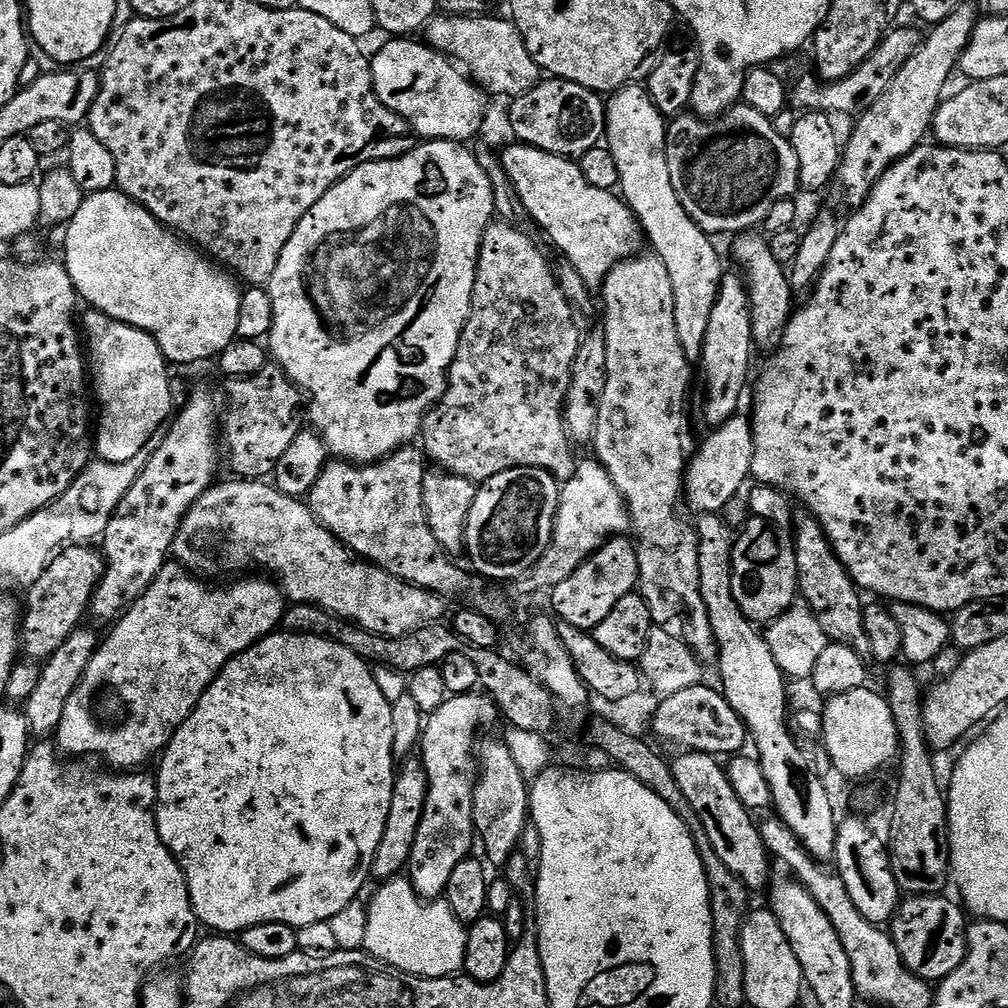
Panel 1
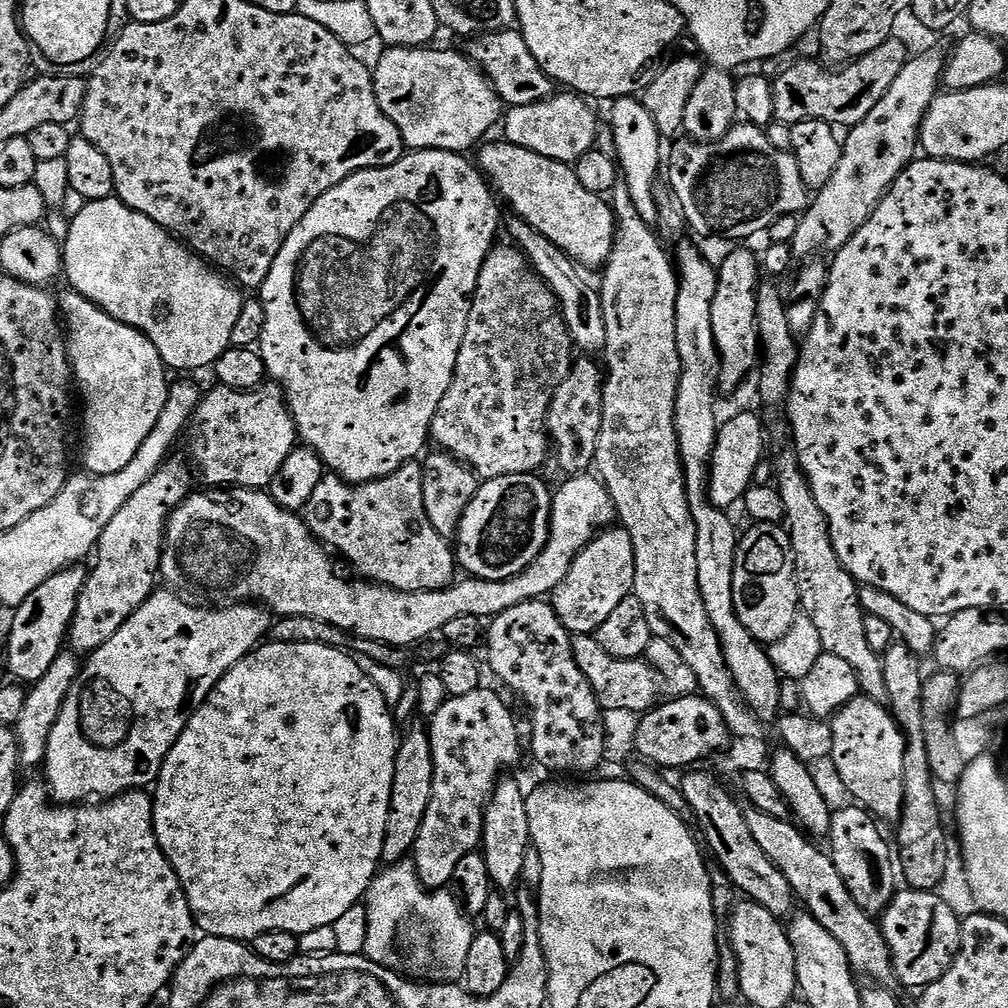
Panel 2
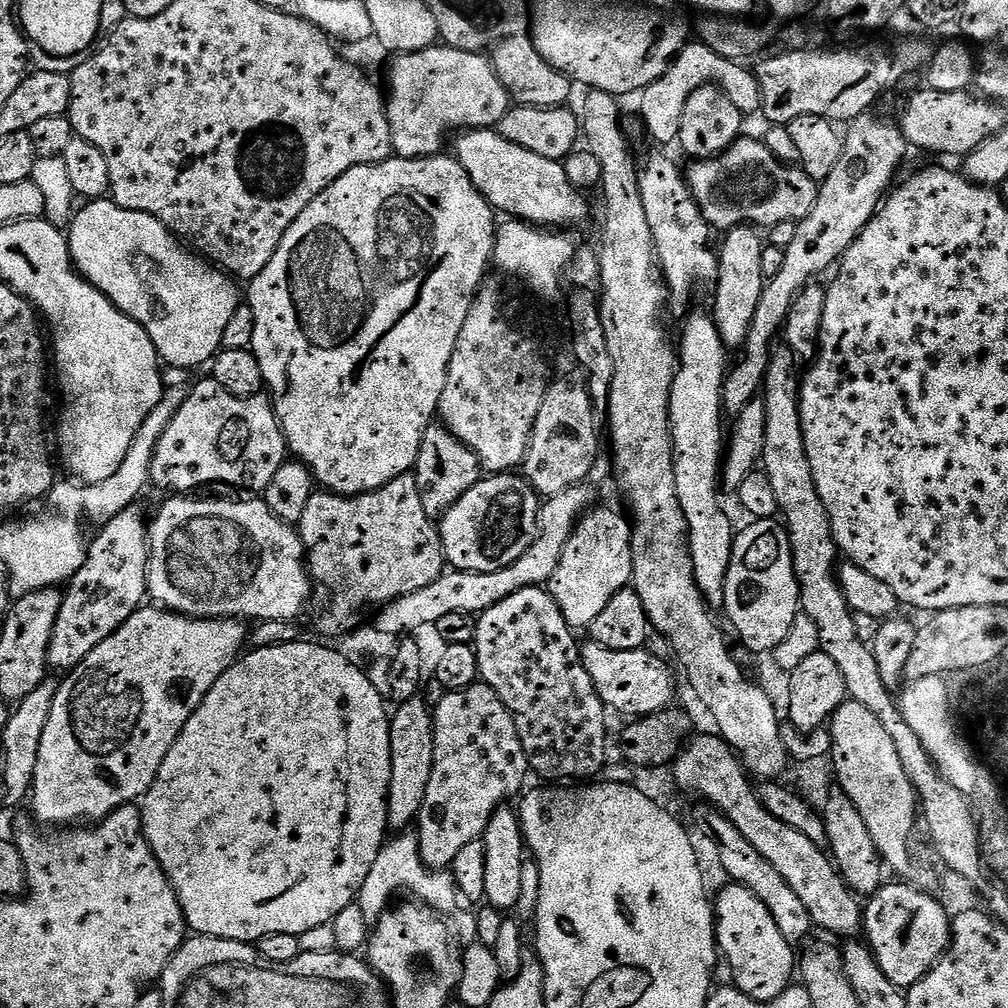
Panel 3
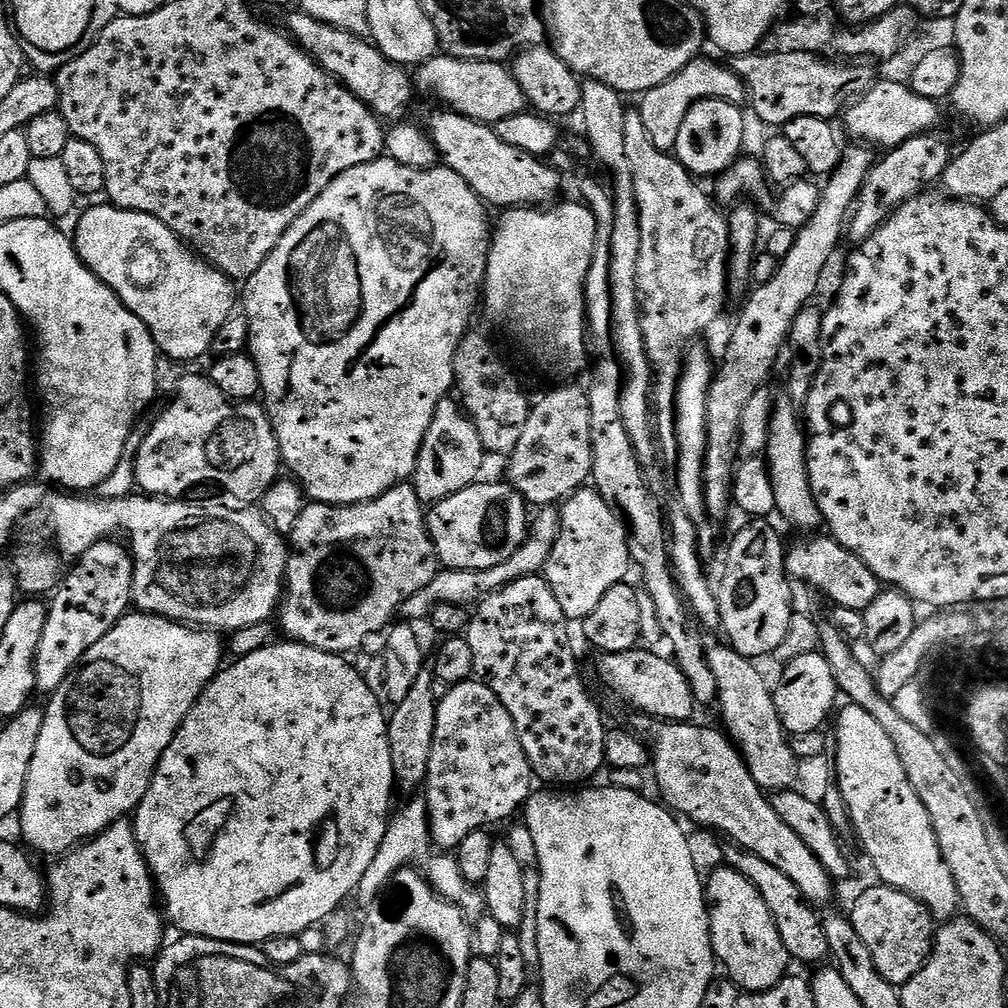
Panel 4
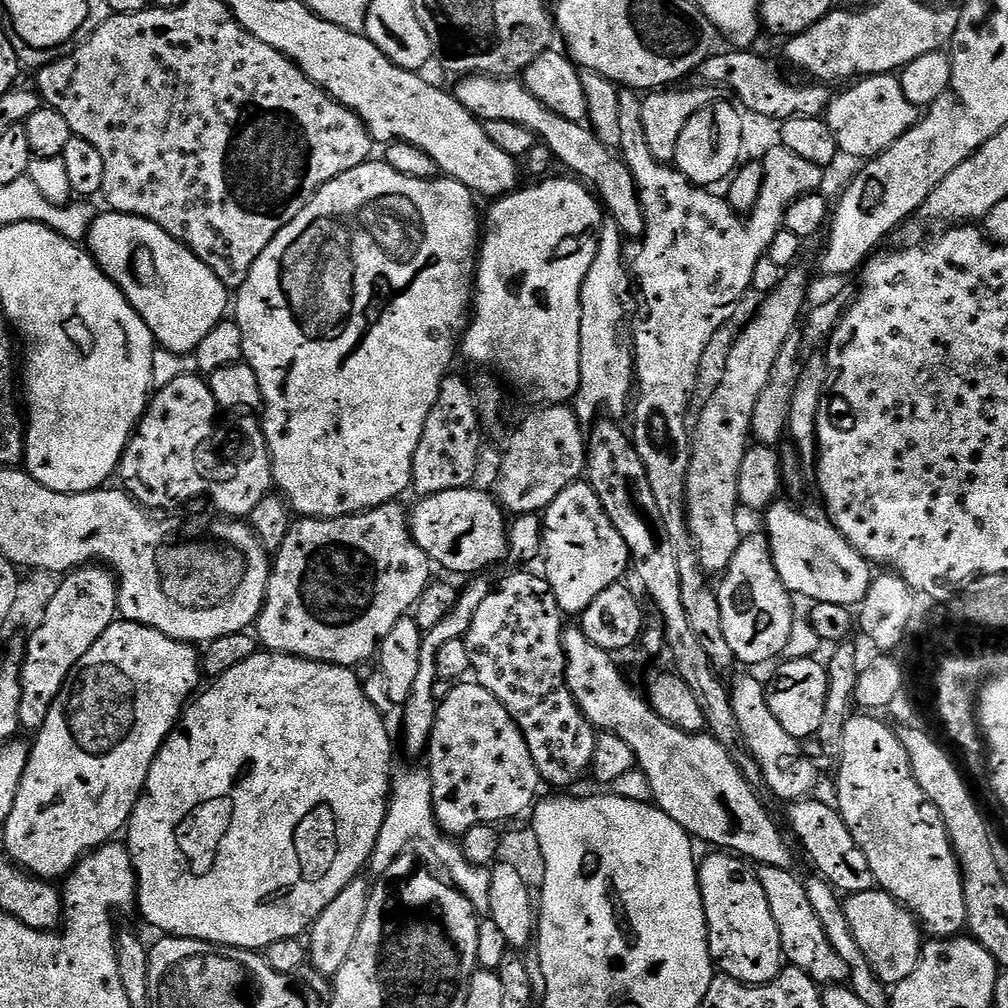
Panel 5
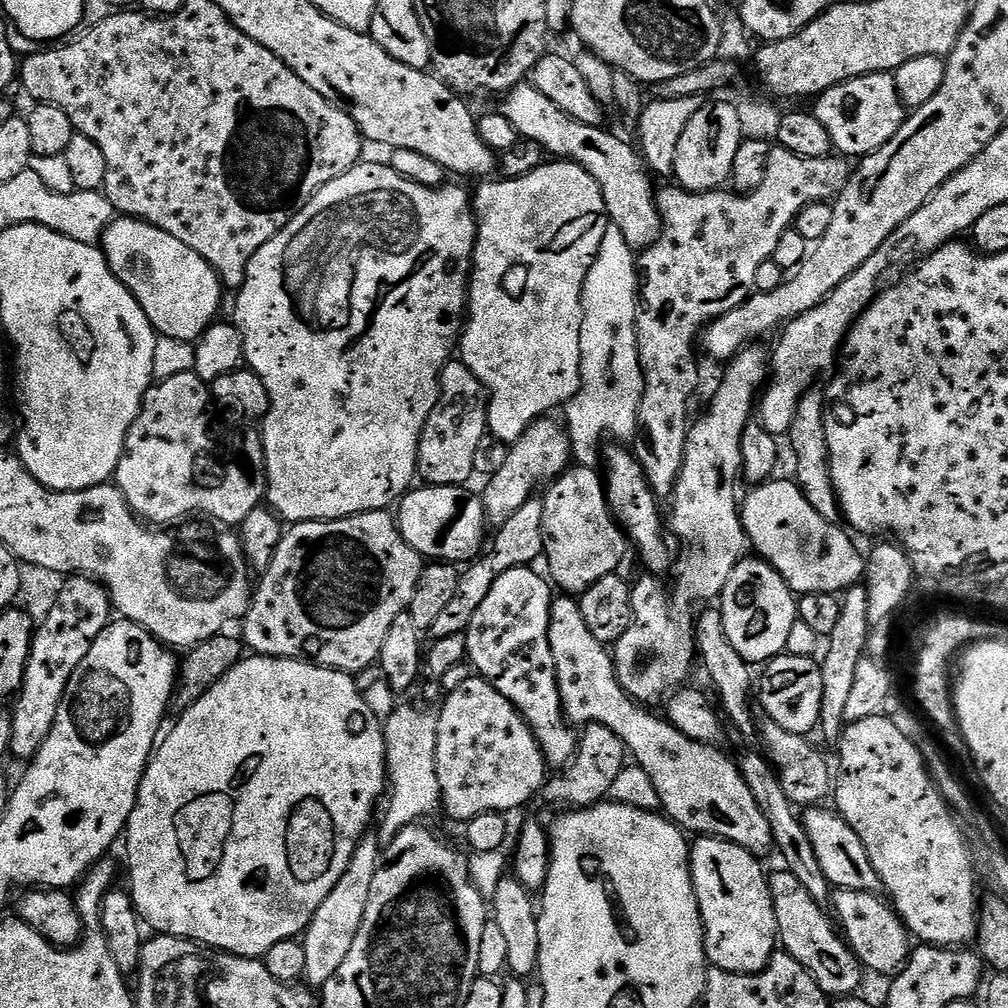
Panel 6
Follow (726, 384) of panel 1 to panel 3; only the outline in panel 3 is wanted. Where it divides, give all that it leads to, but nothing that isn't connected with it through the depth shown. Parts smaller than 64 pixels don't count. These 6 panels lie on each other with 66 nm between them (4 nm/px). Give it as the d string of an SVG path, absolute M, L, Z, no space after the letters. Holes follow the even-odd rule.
M752 226L732 228L723 233L722 239L724 241L721 244L719 241L718 244L718 270L714 281L716 301L710 307L710 315L718 326L718 334L724 347L740 350L748 337L748 327L754 318L754 310L758 310L758 302L764 293L766 281L762 274L762 250L766 244L761 233Z

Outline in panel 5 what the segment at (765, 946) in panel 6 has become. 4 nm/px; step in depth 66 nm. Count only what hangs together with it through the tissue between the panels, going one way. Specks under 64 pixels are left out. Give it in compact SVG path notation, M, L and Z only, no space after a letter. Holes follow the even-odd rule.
M727 850L713 851L713 856L708 856L699 861L698 871L700 873L700 893L702 894L702 902L704 903L704 913L706 914L706 922L708 923L708 945L710 946L710 954L712 955L715 967L719 969L725 976L733 976L735 980L741 980L744 984L765 984L770 982L785 967L786 961L784 951L782 950L782 942L780 941L780 931L774 922L774 914L770 914L770 902L766 898L766 890L762 890L762 882L760 881L757 869L753 867L747 859L741 858L739 855L733 854Z

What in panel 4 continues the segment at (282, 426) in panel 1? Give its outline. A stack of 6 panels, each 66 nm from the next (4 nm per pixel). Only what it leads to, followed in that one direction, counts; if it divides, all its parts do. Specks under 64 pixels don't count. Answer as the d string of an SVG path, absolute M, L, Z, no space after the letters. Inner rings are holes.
M207 375L181 378L168 409L153 422L152 429L147 429L135 462L136 488L153 498L180 498L199 484L216 483L240 502L259 502L282 472L280 447L268 409L260 402L229 400Z

